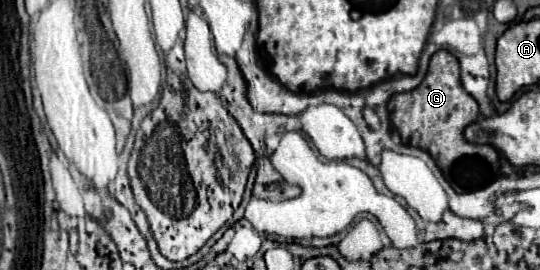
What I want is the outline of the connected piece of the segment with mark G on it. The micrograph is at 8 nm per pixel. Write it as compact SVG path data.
M449 50L435 52L425 80L411 92L393 94L387 110L403 144L427 150L455 192L485 188L501 176L497 150L493 146L475 146L463 136L465 126L479 118L479 106L473 96L463 90L459 80L459 62Z

